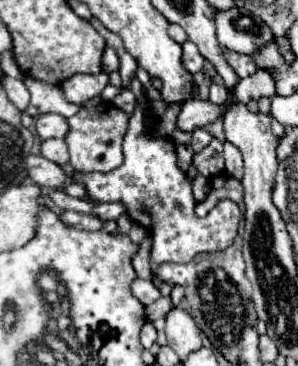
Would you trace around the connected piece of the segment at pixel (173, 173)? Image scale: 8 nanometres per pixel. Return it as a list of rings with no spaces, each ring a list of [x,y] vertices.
[[[138,105],[134,115],[130,117],[128,133],[124,137],[124,163],[110,173],[74,173],[74,179],[82,181],[86,185],[90,199],[94,199],[94,201],[120,201],[126,205],[126,213],[132,217],[132,221],[150,229],[152,239],[154,239],[152,253],[150,253],[150,265],[154,271],[164,261],[190,263],[198,253],[228,249],[238,235],[238,223],[242,217],[238,205],[232,201],[220,201],[206,217],[198,217],[194,213],[196,199],[192,195],[192,185],[190,185],[186,173],[176,165],[174,143],[168,139],[156,139],[156,137],[152,137],[152,133],[142,133],[142,129],[144,129],[142,109]]]

